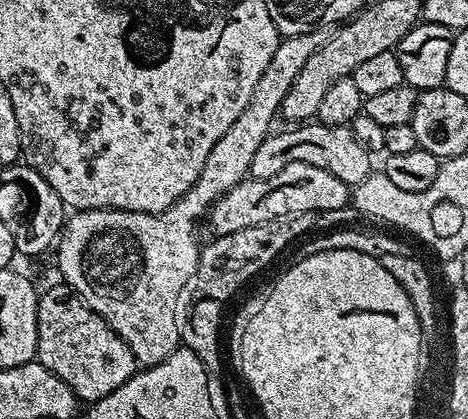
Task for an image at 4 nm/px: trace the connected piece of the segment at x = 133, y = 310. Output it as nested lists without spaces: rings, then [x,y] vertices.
[[[316,29],[303,35],[282,36],[275,47],[275,55],[271,55],[271,63],[267,63],[267,71],[259,77],[259,83],[251,95],[251,103],[243,109],[243,115],[227,127],[223,139],[211,147],[211,155],[207,155],[207,163],[203,163],[203,171],[199,179],[169,209],[161,213],[136,213],[122,209],[79,209],[66,220],[65,228],[57,238],[57,269],[61,272],[60,280],[69,285],[81,296],[104,321],[121,336],[131,347],[138,366],[148,367],[163,363],[183,341],[183,329],[177,326],[177,304],[181,301],[181,292],[189,285],[193,276],[198,276],[201,264],[202,242],[197,242],[196,221],[206,216],[213,204],[224,193],[231,191],[239,182],[250,176],[251,159],[255,159],[255,151],[263,144],[263,139],[271,136],[274,128],[273,116],[281,111],[281,104],[299,71],[303,71],[307,59],[323,47],[329,38],[329,29]]]

